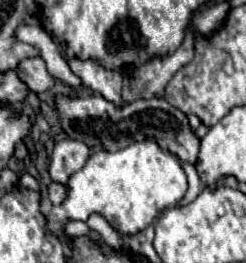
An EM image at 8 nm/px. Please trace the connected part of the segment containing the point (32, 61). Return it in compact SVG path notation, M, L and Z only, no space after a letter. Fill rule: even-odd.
M27 57L17 67L19 79L33 93L43 93L53 85L53 77L45 69L45 61L41 57Z

